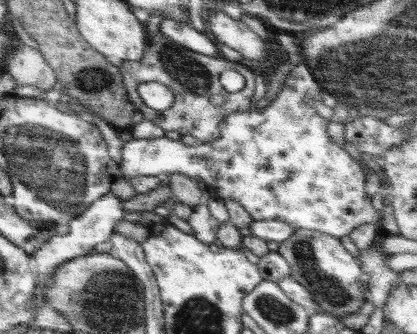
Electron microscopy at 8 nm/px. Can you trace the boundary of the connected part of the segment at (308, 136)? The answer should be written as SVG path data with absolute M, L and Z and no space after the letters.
M302 60L285 77L281 90L266 107L236 113L228 110L225 118L229 118L229 126L220 128L220 134L211 142L188 146L179 139L173 140L165 135L126 142L122 148L119 178L127 180L133 176L157 177L159 174L170 176L178 173L195 179L199 184L207 184L212 192L230 187L233 190L231 200L237 200L237 204L243 206L253 221L285 221L297 229L317 230L339 240L361 225L381 229L381 211L372 206L372 198L365 193L364 171L342 146L331 141L327 133L329 120L304 103L304 98L321 99L320 88L308 66Z

